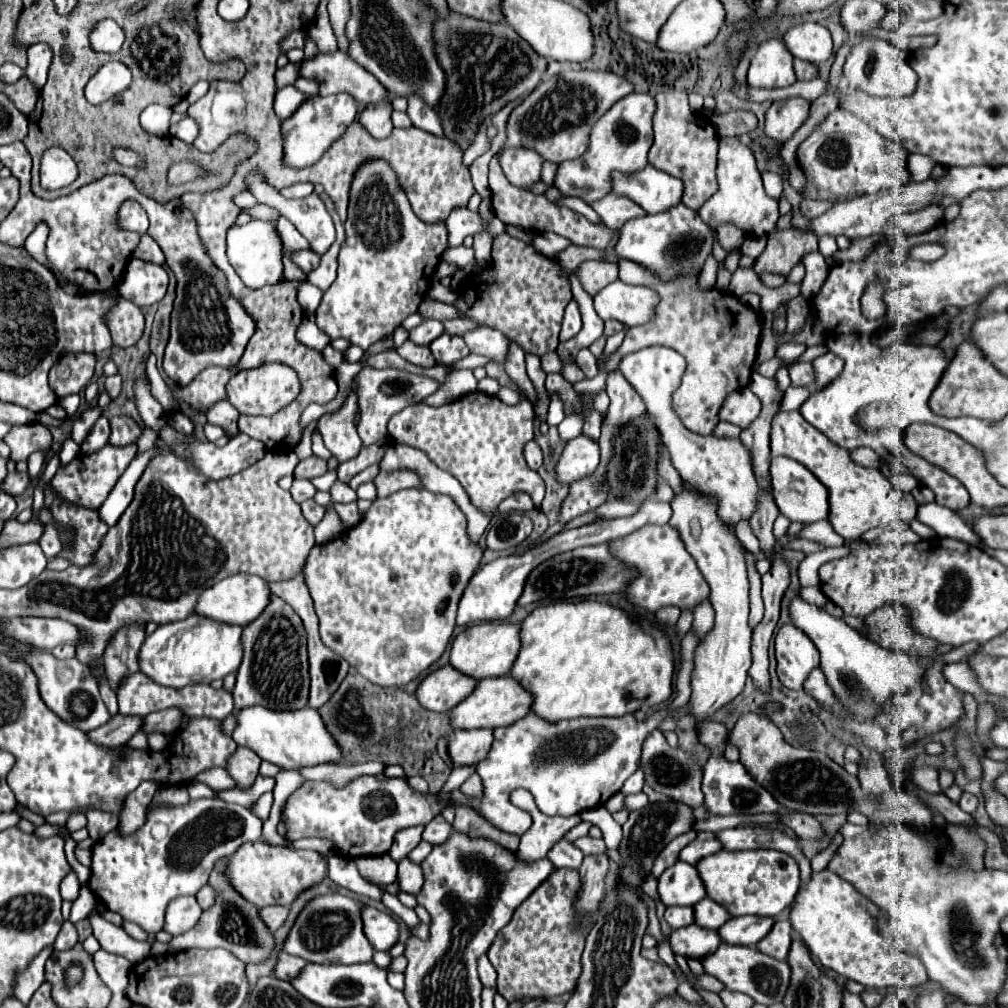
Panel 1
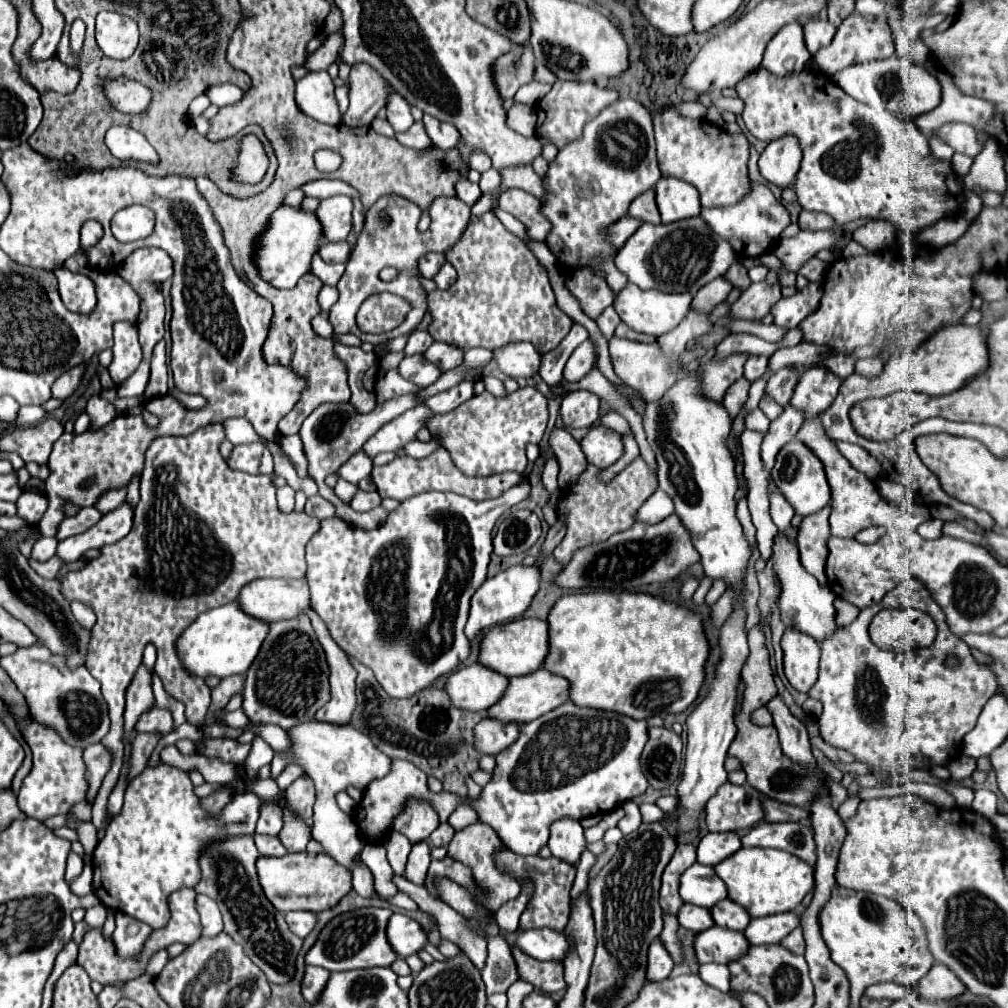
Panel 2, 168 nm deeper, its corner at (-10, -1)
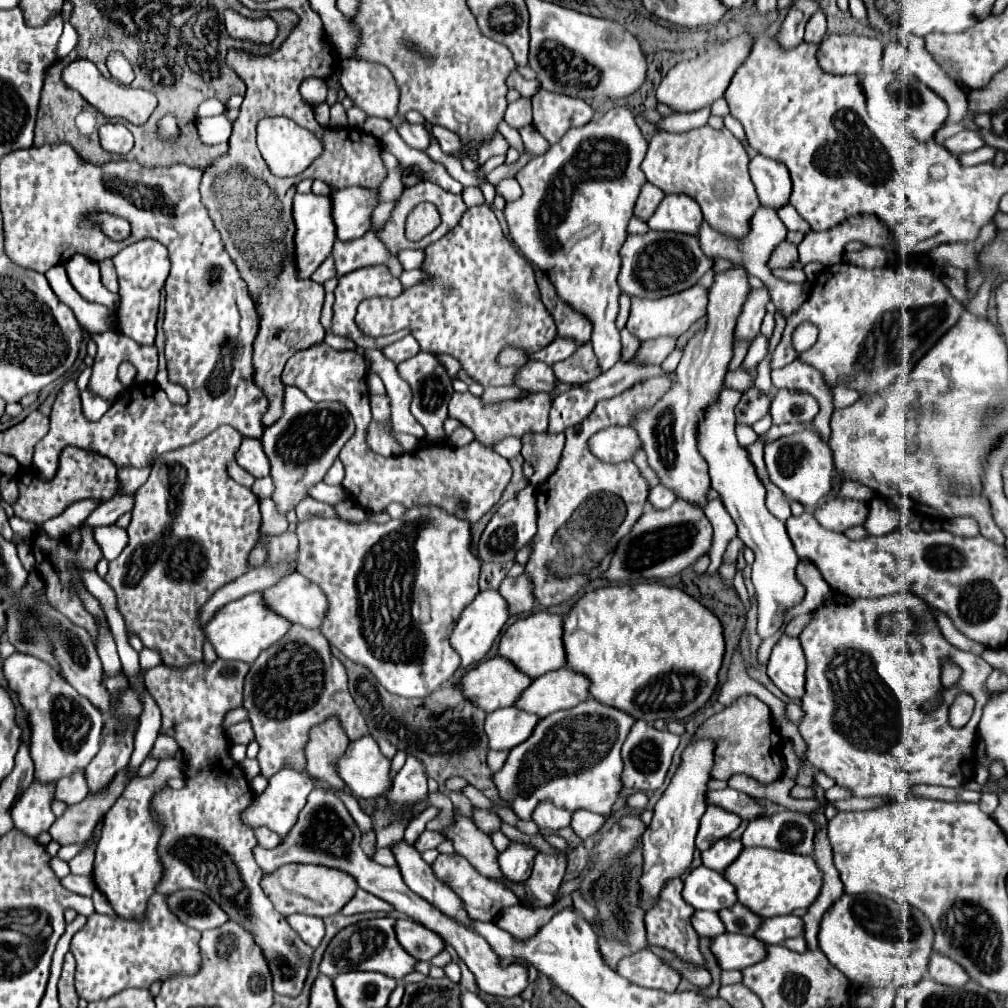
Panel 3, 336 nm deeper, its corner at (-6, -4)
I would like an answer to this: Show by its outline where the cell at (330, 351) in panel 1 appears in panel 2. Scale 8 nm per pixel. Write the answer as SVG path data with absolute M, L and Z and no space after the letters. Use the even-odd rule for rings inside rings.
M321 311L321 313L313 319L313 329L315 329L315 333L317 333L317 335L327 337L327 339L331 339L333 343L337 343L335 333L333 333L333 327L331 327L331 323L329 323L329 319L327 319L327 313L325 313L325 311Z

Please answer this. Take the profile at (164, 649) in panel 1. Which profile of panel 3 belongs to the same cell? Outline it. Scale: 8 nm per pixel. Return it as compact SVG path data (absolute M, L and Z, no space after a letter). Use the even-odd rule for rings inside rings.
M253 592L253 594L247 594L247 596L243 596L235 602L229 602L227 606L223 606L211 618L211 622L207 624L205 636L211 640L219 658L223 658L223 660L243 660L247 664L253 664L257 660L257 656L265 648L269 648L271 644L279 642L291 626L293 624L287 618L279 616L277 612L273 612L265 604L261 592Z

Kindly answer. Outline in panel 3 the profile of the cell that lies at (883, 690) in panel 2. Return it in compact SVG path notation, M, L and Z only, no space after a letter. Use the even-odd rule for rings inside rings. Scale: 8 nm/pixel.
M891 594L891 596L883 596L883 598L857 598L849 604L823 604L819 606L815 612L813 612L813 618L807 622L807 626L803 628L803 632L799 634L799 642L803 646L803 652L805 652L805 658L807 658L807 672L805 672L805 696L801 700L801 708L803 708L803 718L801 722L797 724L799 728L799 734L803 736L807 748L805 748L805 758L811 762L811 766L815 766L817 770L825 772L829 778L835 780L837 786L841 788L847 788L851 792L851 796L855 798L873 798L873 796L879 796L879 798L885 798L887 802L903 802L907 798L907 794L911 792L911 788L915 784L937 784L937 786L951 786L951 788L959 788L963 786L975 772L975 760L977 756L975 754L975 744L977 744L977 724L979 724L979 718L981 718L981 710L983 710L983 704L987 702L987 696L985 696L985 680L987 676L991 674L991 666L977 654L971 654L971 652L963 652L955 646L951 646L943 634L939 632L939 626L935 624L935 618L931 616L929 612L929 606L919 600L917 596L909 596L909 594ZM891 610L907 610L915 616L915 624L905 628L903 632L877 632L877 618L885 616L885 614L891 614ZM937 658L953 658L953 662L961 668L961 678L955 686L947 688L947 690L941 690L941 672L937 670ZM939 690L941 690L941 706L931 712L931 714L923 714L921 712L921 704L939 696ZM957 694L971 694L975 698L975 710L973 710L973 716L971 720L963 726L963 728L951 728L949 724L949 706L953 704L953 700L957 698Z

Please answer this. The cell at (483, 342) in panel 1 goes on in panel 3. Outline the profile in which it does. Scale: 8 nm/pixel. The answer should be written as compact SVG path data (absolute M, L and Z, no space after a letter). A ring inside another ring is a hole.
M531 362L531 364L525 364L519 370L519 376L517 376L515 384L523 390L529 390L529 392L547 392L547 394L551 394L555 390L557 378L555 378L551 366L547 366L543 362Z

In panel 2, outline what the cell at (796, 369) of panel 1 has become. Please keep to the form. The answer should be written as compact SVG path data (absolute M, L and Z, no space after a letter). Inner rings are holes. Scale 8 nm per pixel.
M791 367L779 369L769 379L765 393L771 395L779 405L787 405L791 401L791 393L795 391L795 385L799 383L799 377L801 377L801 373L797 369L791 369Z

